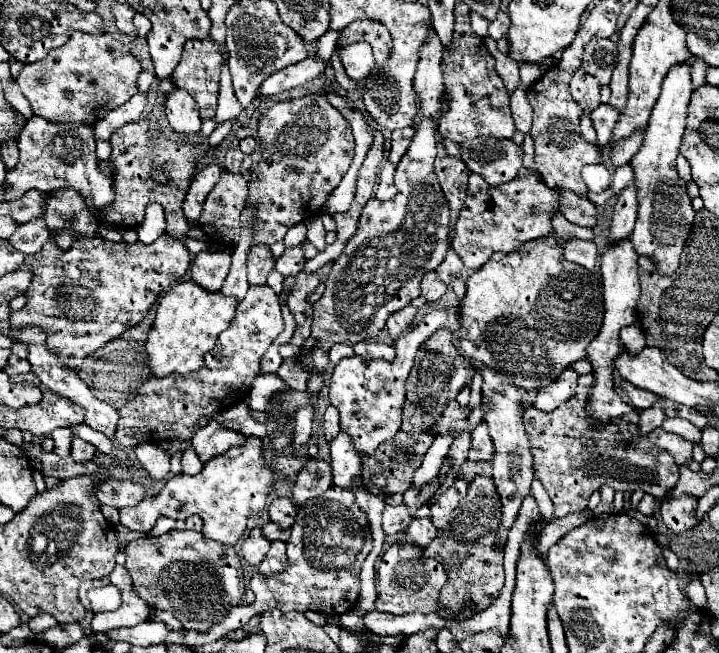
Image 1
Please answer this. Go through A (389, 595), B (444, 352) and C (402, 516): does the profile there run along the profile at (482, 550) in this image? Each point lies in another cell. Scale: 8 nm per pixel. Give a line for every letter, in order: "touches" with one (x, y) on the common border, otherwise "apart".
A: touches (447, 575)
B: apart
C: apart

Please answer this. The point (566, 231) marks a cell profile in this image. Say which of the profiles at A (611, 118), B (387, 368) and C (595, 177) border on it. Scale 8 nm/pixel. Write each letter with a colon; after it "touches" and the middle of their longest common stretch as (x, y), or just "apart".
A: apart
B: apart
C: apart

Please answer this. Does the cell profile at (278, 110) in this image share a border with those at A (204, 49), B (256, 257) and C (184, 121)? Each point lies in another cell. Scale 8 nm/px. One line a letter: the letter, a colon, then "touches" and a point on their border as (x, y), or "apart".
A: apart
B: touches (261, 244)
C: apart

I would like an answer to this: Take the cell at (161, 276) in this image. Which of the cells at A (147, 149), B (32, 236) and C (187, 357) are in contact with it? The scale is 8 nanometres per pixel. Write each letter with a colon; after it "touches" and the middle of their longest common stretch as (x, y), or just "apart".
A: touches (172, 236)
B: touches (48, 237)
C: touches (173, 284)

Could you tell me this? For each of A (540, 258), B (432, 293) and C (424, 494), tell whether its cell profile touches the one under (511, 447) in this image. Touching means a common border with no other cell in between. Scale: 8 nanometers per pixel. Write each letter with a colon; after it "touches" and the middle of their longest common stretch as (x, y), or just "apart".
A: touches (500, 374)
B: apart
C: apart

